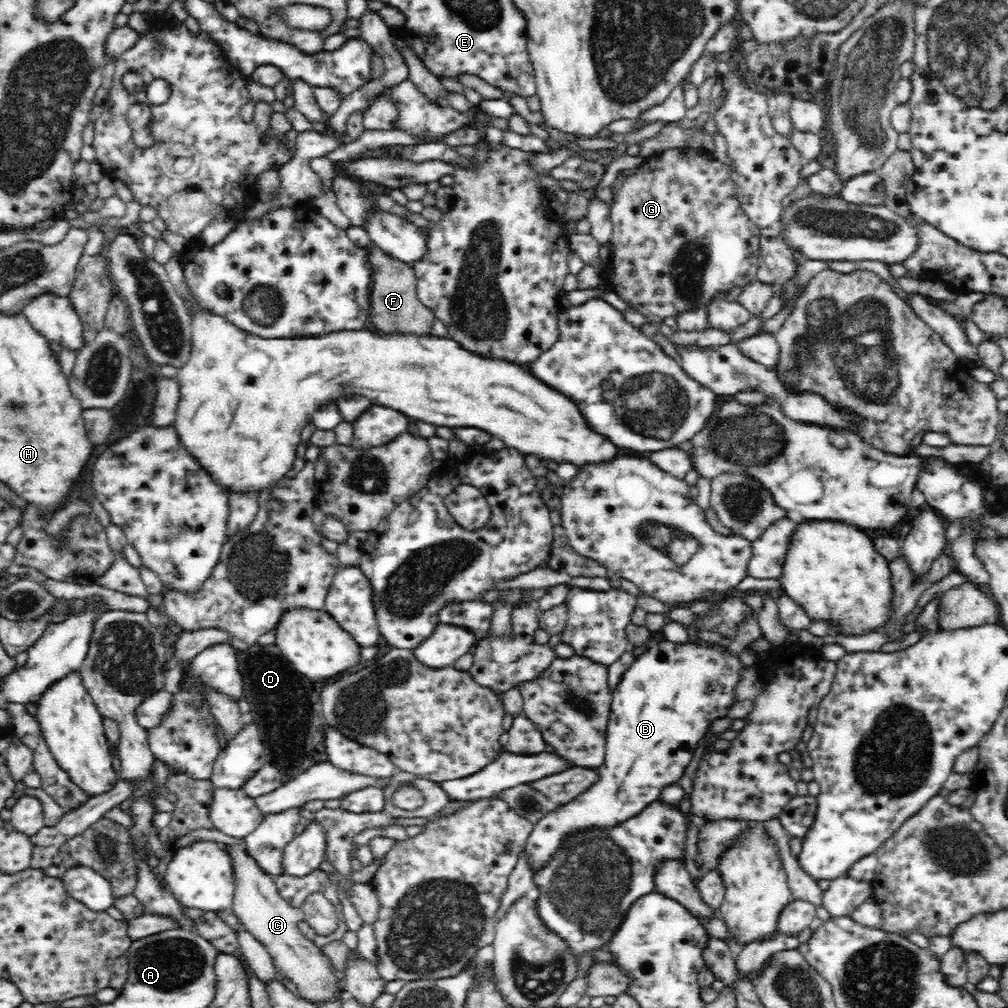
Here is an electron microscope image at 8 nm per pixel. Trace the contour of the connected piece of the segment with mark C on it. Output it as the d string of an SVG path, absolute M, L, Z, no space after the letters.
M229 849L228 851L235 862L236 875L230 911L235 912L239 922L268 947L280 976L286 976L296 986L295 992L302 998L319 1002L319 1004L343 1001L343 997L347 994L341 974L338 973L328 956L323 954L323 947L308 938L308 935L299 927L299 921L304 918L302 908L292 906L287 899L283 899L277 892L273 877L264 874L244 850Z

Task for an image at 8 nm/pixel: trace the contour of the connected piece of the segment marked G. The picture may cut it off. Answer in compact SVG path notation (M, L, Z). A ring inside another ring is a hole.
M692 146L665 148L659 152L648 156L638 171L626 178L618 195L614 197L611 203L611 222L612 236L610 243L613 245L613 256L610 260L612 263L612 280L608 286L611 287L618 296L622 297L627 303L632 303L638 307L645 318L650 322L661 322L664 317L675 316L679 310L698 306L699 304L708 302L708 299L715 294L728 292L730 288L741 287L753 282L758 268L758 260L760 258L759 241L760 230L756 229L751 223L750 218L744 211L742 202L738 199L736 193L736 185L734 185L734 177L732 171L724 163L715 159L706 151L698 152Z

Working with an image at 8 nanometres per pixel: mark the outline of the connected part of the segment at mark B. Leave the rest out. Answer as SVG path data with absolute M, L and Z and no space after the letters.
M664 637L647 645L643 654L626 667L620 682L612 690L610 719L607 723L607 750L603 765L598 767L600 780L590 790L579 794L555 813L540 818L527 836L525 846L532 855L534 866L544 861L556 848L561 836L570 830L588 825L613 825L640 812L648 802L660 797L662 790L680 780L686 766L694 756L699 742L706 739L716 720L728 717L738 701L738 684L747 666L725 642L710 640L684 640L672 642Z

